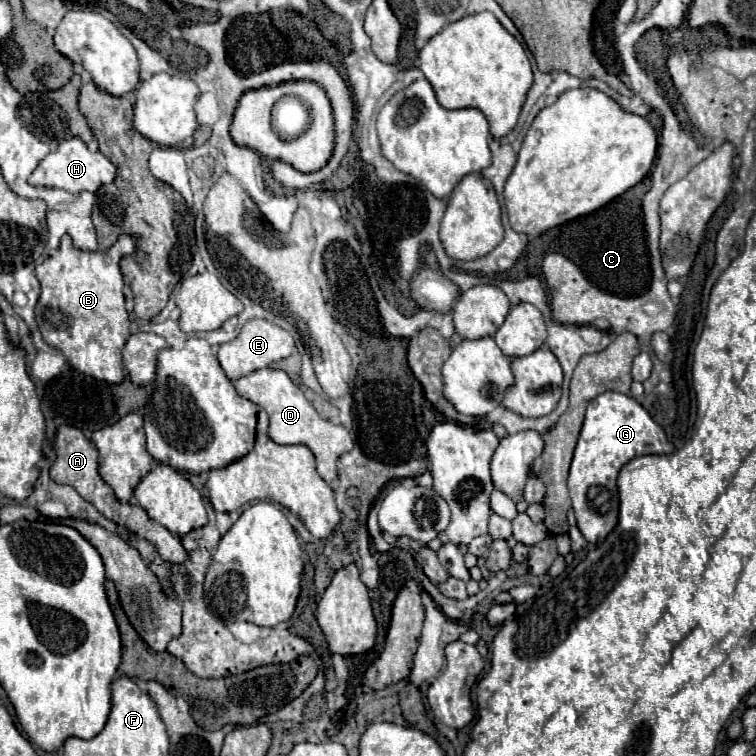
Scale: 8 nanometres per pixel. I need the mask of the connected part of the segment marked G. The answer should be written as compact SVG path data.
M604 392L598 398L590 400L586 406L586 418L582 424L582 432L574 450L574 460L570 466L570 476L568 476L568 490L570 490L570 500L572 508L578 520L578 528L582 536L588 540L588 544L598 544L602 542L616 526L618 520L618 488L616 488L616 478L620 468L636 458L636 456L646 456L646 454L672 454L674 446L668 442L664 430L650 418L650 414L636 402L636 398L620 392Z

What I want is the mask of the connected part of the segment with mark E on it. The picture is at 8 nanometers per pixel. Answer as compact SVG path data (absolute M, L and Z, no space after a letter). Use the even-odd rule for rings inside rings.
M250 320L242 326L240 334L232 340L220 346L218 350L218 362L222 366L222 370L226 372L226 376L236 382L242 376L248 376L254 370L266 368L272 362L278 362L282 358L288 358L294 352L294 338L282 330L280 326L268 322L268 320Z

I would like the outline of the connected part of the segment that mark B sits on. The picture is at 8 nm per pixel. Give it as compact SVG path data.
M62 236L58 252L36 266L42 292L34 312L42 338L58 348L74 370L108 384L124 380L122 348L130 336L130 318L124 306L124 280L118 262L130 254L132 246L130 236L120 236L106 252L84 252L74 248L70 236Z

